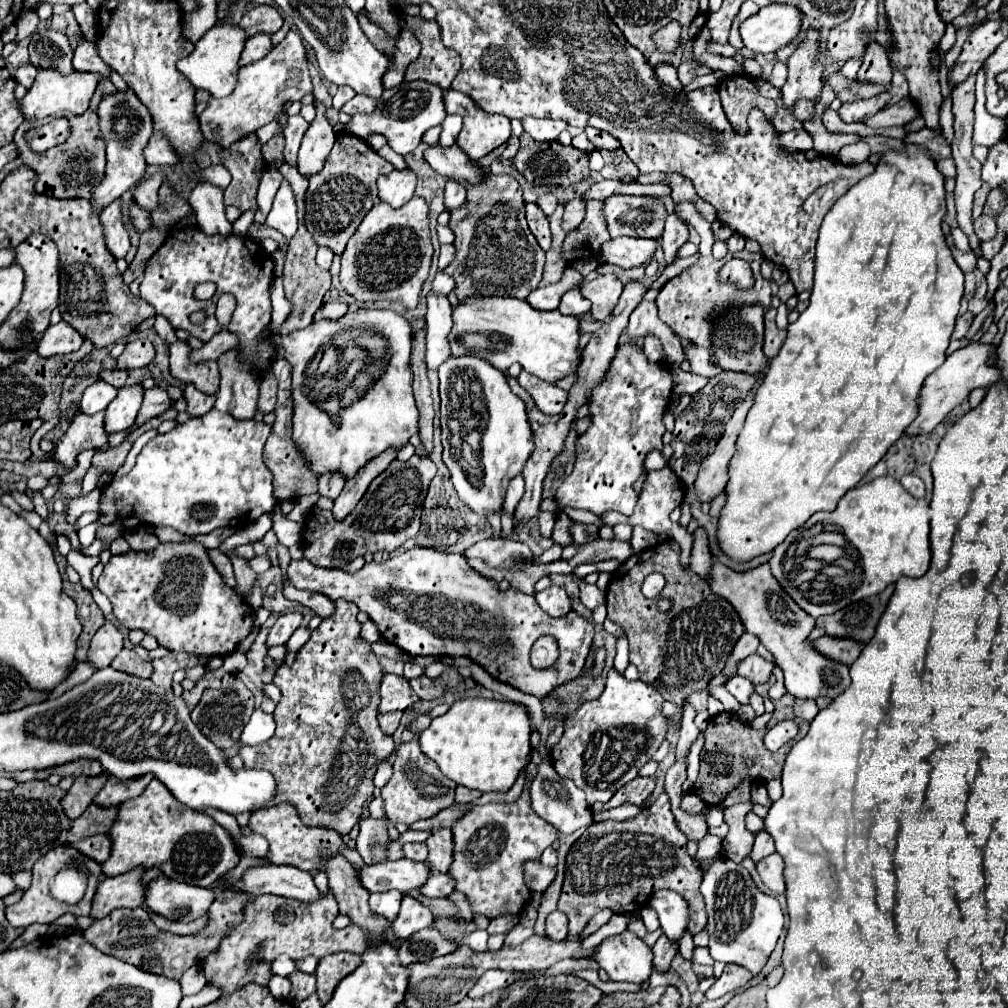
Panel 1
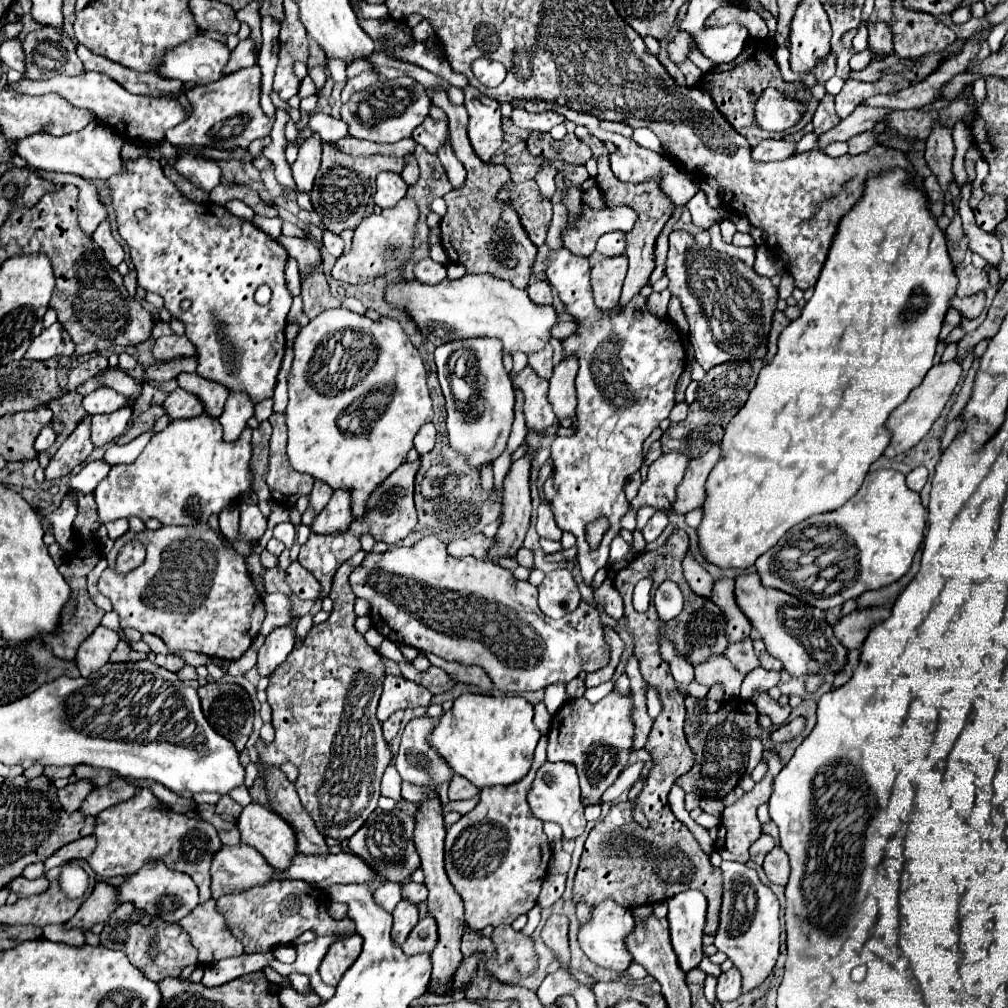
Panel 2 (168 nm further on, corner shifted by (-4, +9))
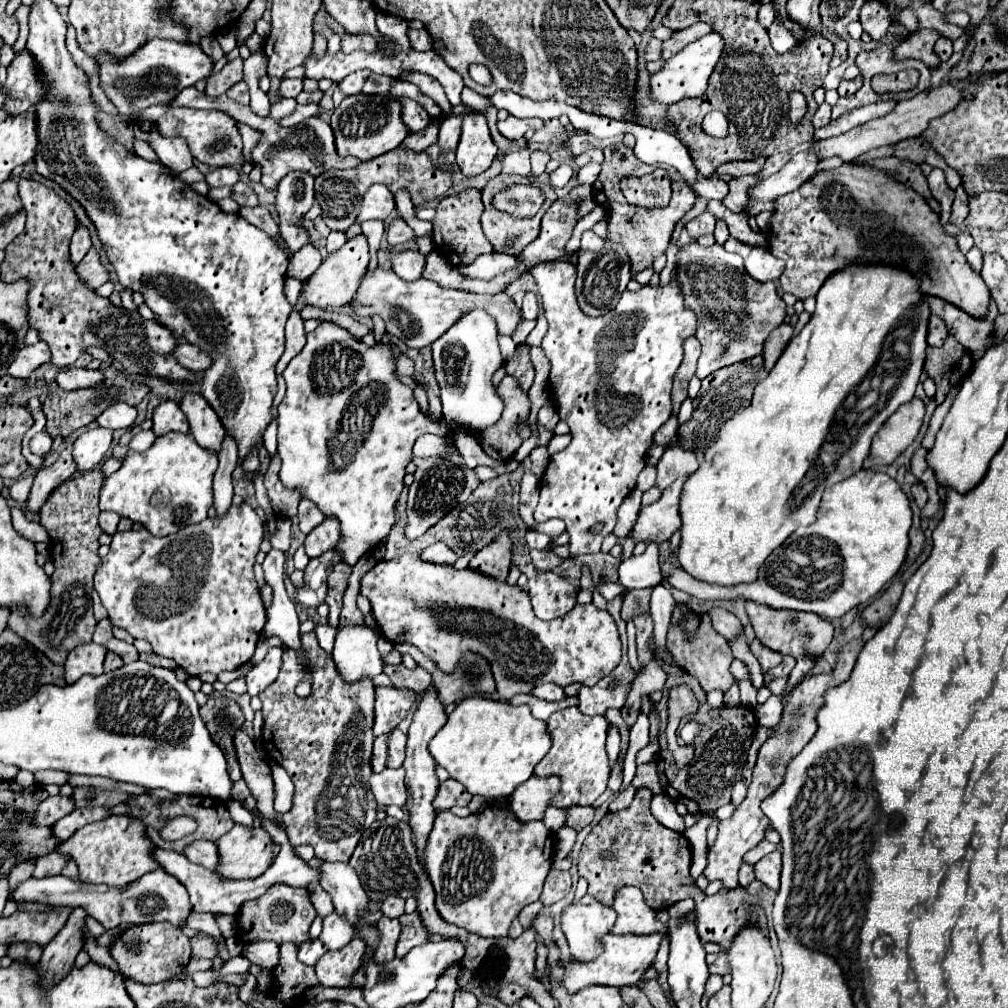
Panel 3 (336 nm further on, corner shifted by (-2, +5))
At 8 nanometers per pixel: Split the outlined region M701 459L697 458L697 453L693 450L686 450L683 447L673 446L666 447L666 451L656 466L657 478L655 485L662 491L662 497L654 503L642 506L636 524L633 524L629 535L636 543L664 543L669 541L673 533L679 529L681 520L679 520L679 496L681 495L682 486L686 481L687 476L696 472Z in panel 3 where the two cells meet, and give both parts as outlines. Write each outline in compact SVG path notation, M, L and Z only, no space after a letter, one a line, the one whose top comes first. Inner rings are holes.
M666 447L666 451L656 466L657 478L655 485L660 491L677 481L678 477L687 477L696 472L701 459L697 458L697 453L693 450L686 450L683 447Z
M678 477L654 503L642 506L629 535L636 543L664 543L679 529L679 496L687 477Z

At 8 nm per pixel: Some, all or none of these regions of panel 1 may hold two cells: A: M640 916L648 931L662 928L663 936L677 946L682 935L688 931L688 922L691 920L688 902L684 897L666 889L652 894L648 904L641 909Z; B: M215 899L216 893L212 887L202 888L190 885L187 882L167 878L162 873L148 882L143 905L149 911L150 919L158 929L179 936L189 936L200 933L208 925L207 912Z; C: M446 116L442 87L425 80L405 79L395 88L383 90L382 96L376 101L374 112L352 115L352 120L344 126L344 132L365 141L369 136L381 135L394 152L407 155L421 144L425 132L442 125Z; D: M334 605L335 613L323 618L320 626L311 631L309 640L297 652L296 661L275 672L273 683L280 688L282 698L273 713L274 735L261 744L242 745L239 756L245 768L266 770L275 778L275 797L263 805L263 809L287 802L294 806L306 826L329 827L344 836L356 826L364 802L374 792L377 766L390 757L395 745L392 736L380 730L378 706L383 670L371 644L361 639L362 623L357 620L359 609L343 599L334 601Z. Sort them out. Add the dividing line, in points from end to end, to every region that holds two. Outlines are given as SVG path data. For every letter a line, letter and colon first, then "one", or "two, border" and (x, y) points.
A: two, border (647, 905), (655, 911), (660, 927)
B: two, border (149, 911), (161, 915), (165, 919), (185, 922), (206, 915)
C: one
D: one

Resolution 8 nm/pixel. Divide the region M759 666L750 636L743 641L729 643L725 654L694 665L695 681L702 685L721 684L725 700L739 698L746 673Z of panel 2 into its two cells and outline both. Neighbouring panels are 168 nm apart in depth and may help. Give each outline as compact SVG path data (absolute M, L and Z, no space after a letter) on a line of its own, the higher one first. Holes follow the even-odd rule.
M750 636L743 641L729 643L725 651L725 657L730 664L738 670L738 673L746 676L746 673L759 666L757 657L754 654L753 641Z
M725 654L694 665L694 669L695 681L698 683L710 687L721 684L725 692L725 700L739 698L741 683L745 676L738 673Z

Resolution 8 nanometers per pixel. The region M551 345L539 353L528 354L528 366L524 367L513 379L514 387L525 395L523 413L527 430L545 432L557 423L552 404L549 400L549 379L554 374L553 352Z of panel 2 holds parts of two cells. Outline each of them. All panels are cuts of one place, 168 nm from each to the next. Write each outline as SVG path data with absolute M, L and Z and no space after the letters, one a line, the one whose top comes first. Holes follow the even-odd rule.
M547 344L546 348L539 353L528 354L528 365L543 379L549 380L554 374L555 363L553 363L553 352L551 345Z
M525 366L513 379L514 387L525 395L523 413L527 430L545 432L557 423L552 404L549 400L549 380L543 379L532 369Z

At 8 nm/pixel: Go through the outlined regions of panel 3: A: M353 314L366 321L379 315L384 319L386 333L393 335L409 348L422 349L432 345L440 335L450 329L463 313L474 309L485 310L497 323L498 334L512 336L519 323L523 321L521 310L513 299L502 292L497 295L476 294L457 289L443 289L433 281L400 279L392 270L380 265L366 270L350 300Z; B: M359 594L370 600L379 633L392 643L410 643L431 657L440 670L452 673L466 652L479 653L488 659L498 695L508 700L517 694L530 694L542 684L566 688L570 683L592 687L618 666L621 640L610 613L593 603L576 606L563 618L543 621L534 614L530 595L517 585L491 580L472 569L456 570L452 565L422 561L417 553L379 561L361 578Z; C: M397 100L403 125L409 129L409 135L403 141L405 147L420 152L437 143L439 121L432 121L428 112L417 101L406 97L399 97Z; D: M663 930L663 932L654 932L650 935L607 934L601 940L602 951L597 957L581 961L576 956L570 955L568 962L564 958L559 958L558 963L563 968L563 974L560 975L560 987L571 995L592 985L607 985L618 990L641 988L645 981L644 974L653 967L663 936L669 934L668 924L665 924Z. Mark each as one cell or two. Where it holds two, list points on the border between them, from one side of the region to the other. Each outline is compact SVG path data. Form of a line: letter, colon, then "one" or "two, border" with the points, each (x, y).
A: one
B: one
C: two, border (432, 121), (425, 128), (409, 133)
D: one

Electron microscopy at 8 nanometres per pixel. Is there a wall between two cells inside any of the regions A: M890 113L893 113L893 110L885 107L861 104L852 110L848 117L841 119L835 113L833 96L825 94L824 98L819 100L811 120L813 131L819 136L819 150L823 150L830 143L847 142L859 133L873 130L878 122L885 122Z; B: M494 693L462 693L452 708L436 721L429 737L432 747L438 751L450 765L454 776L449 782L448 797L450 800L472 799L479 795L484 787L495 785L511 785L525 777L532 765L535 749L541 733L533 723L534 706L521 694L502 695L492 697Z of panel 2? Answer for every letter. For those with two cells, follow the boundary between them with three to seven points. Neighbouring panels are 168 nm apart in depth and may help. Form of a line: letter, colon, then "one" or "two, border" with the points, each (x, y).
A: two, border (841, 119), (836, 126), (819, 136)
B: two, border (455, 774), (457, 773), (465, 777), (480, 790)

